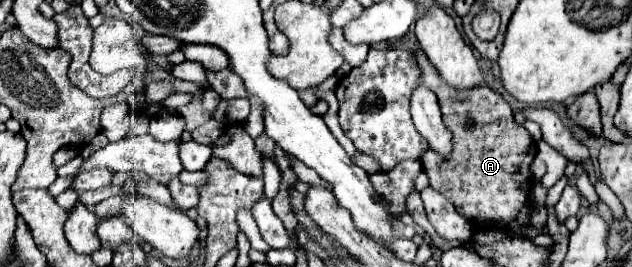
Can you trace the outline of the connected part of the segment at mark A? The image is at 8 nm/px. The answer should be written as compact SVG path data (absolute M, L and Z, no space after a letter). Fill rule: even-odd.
M418 43L414 45L414 51L418 65L424 71L424 85L436 93L444 125L454 135L454 149L448 161L440 159L434 151L426 151L422 157L422 165L432 189L440 191L448 201L452 201L456 211L460 211L460 215L464 215L474 225L490 221L526 239L534 239L538 233L548 233L546 227L536 231L528 221L532 211L530 197L520 187L530 183L530 165L536 155L536 143L522 125L514 123L510 105L488 85L480 85L468 91L456 91L454 87L448 87L448 83L440 79L438 71L432 67ZM468 115L476 121L472 129L464 127Z

